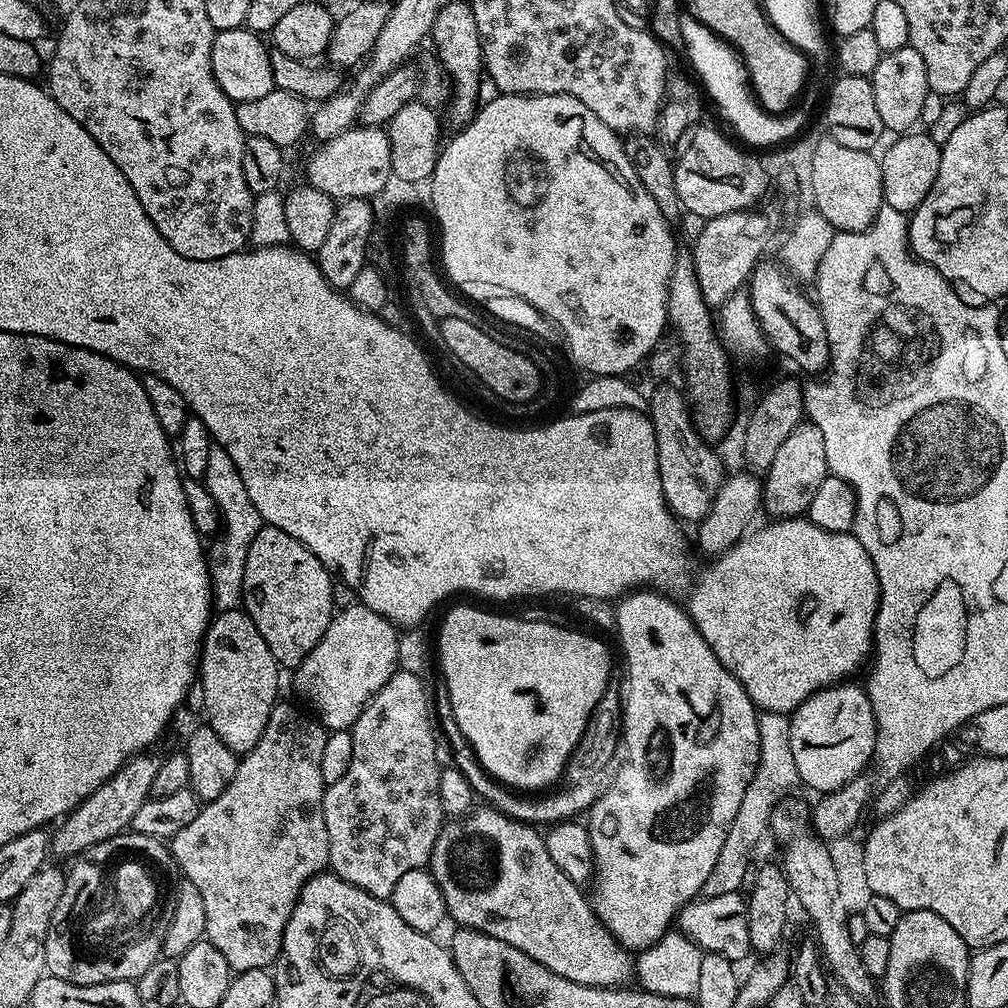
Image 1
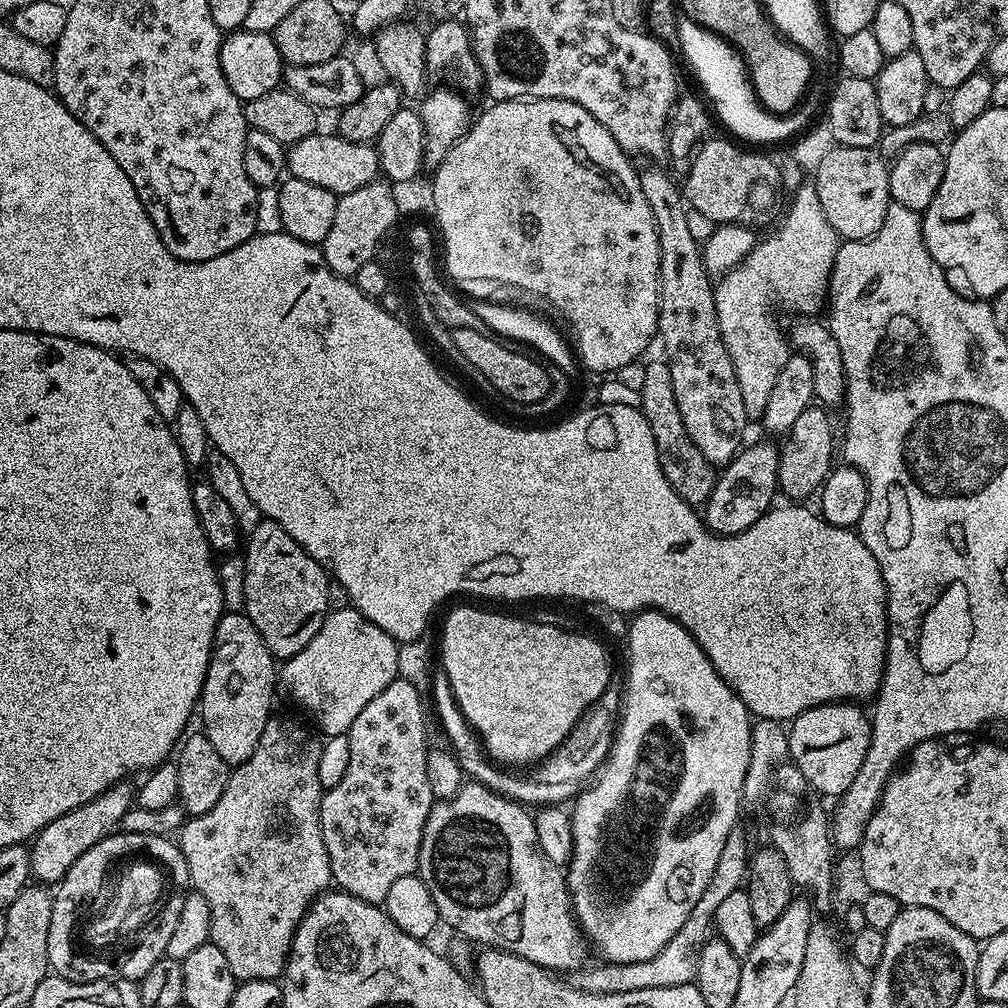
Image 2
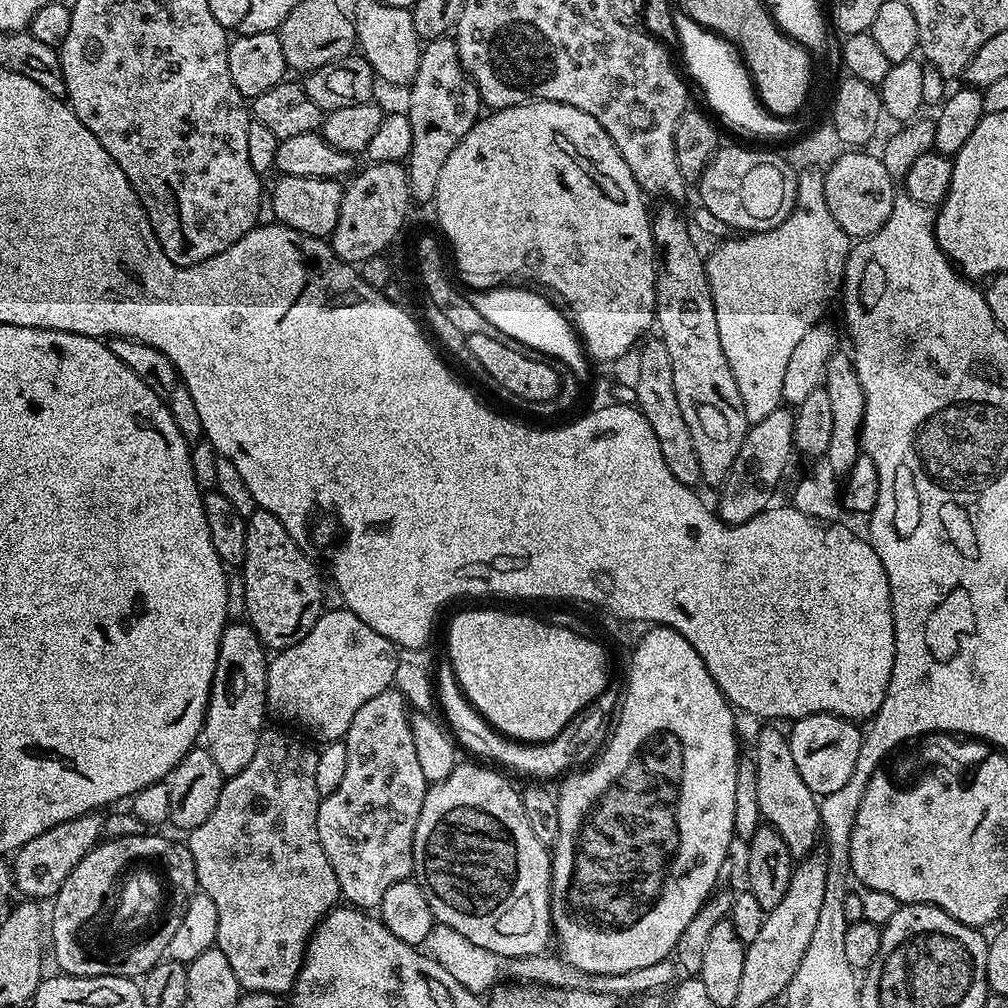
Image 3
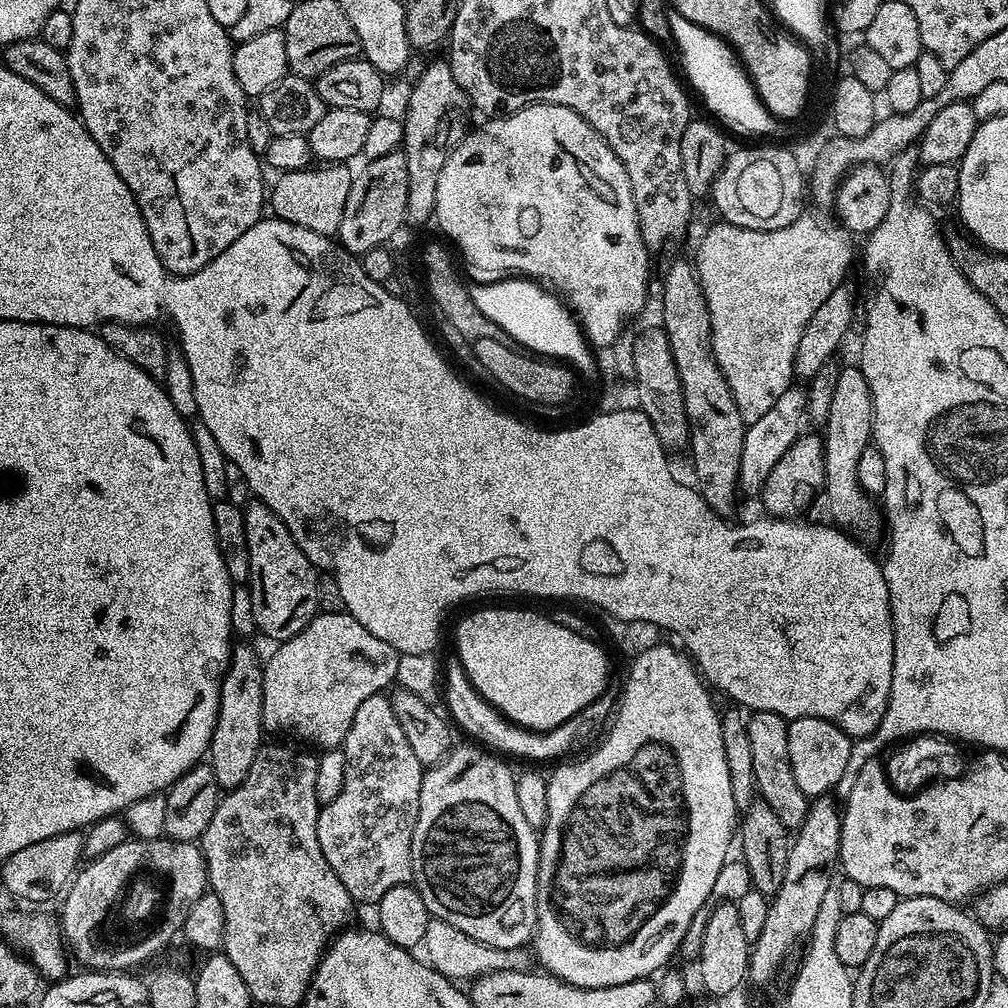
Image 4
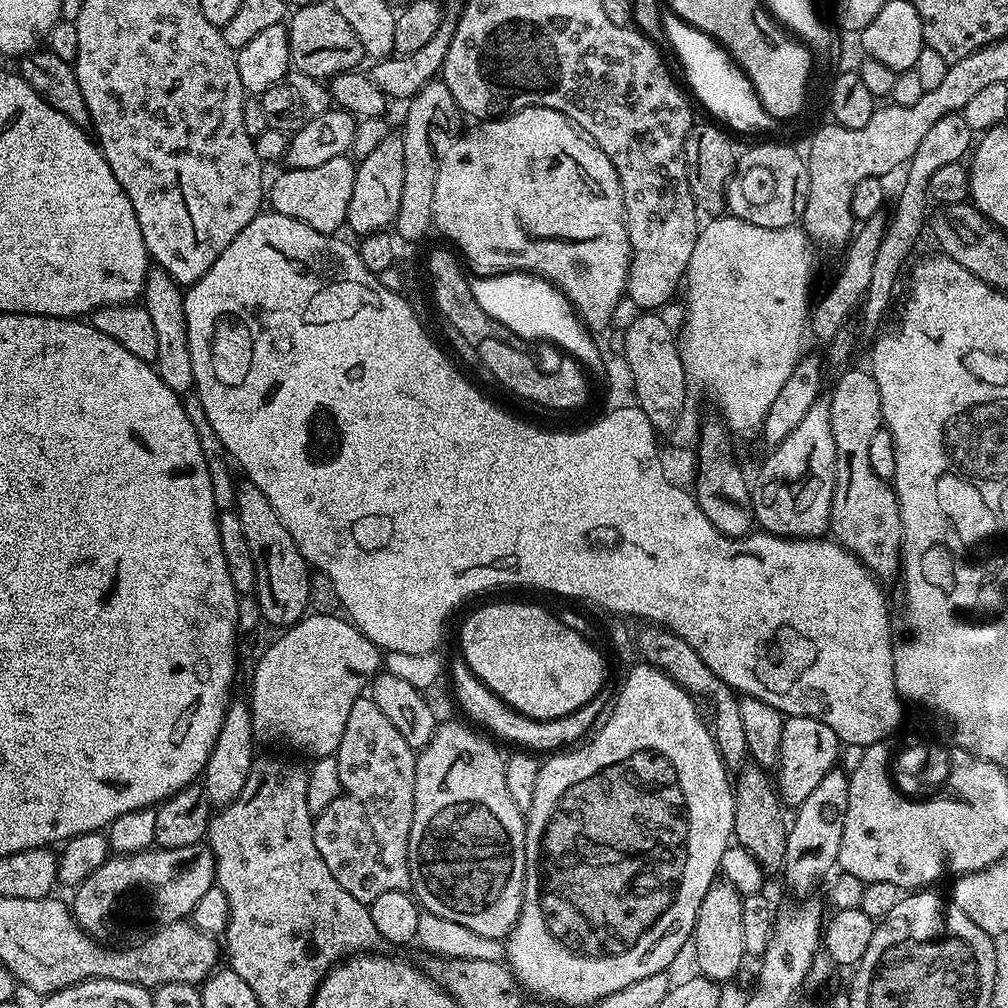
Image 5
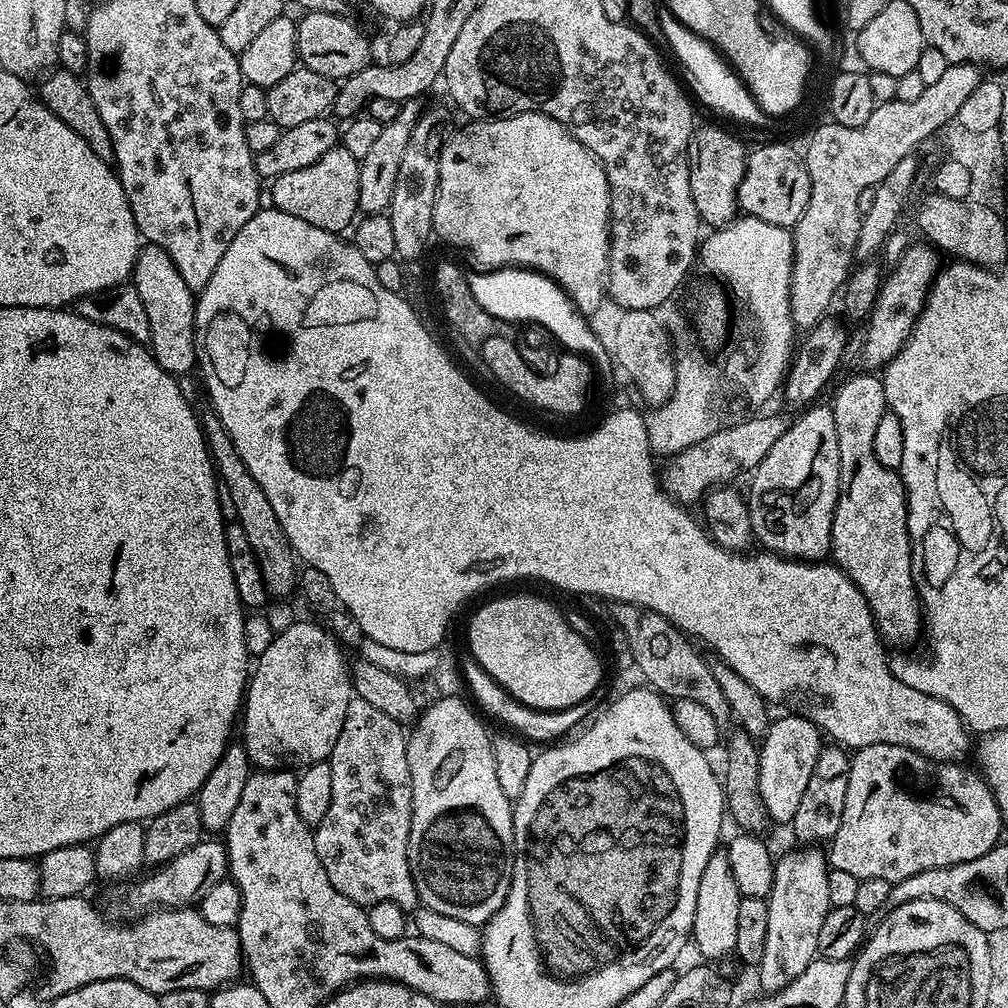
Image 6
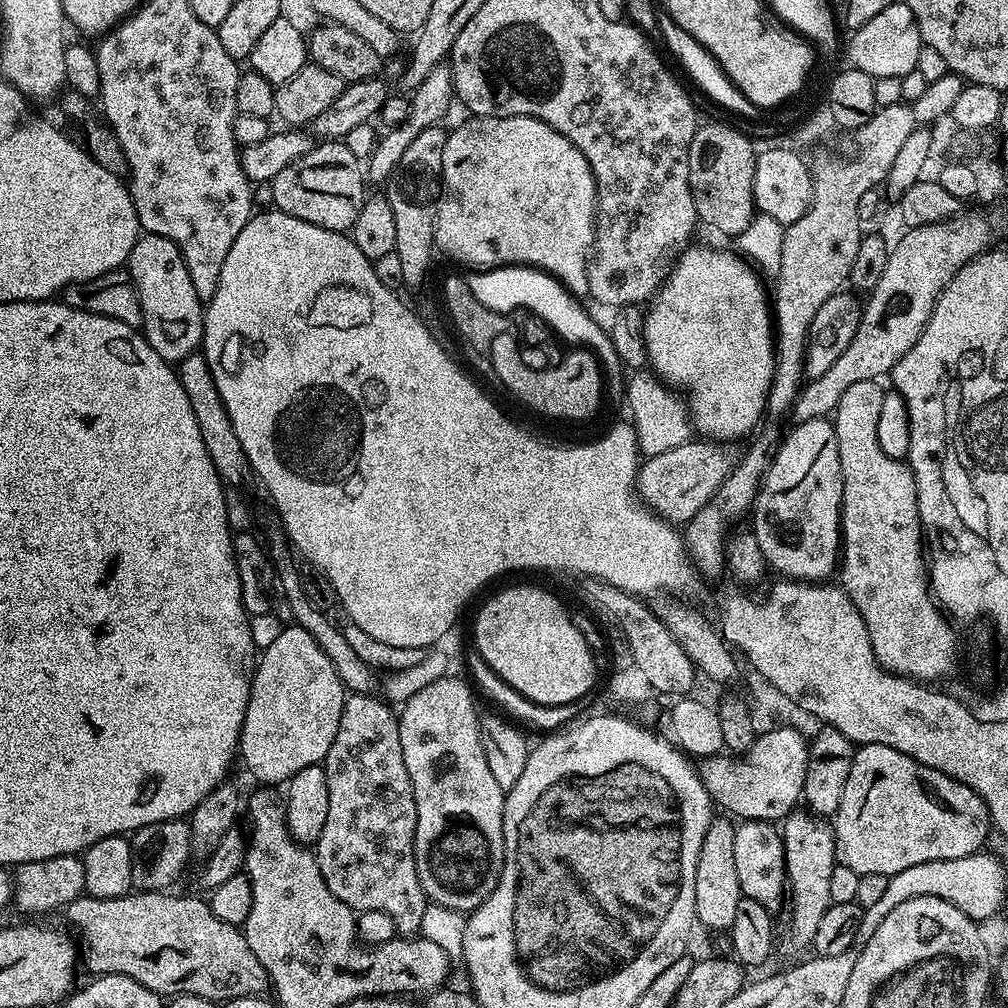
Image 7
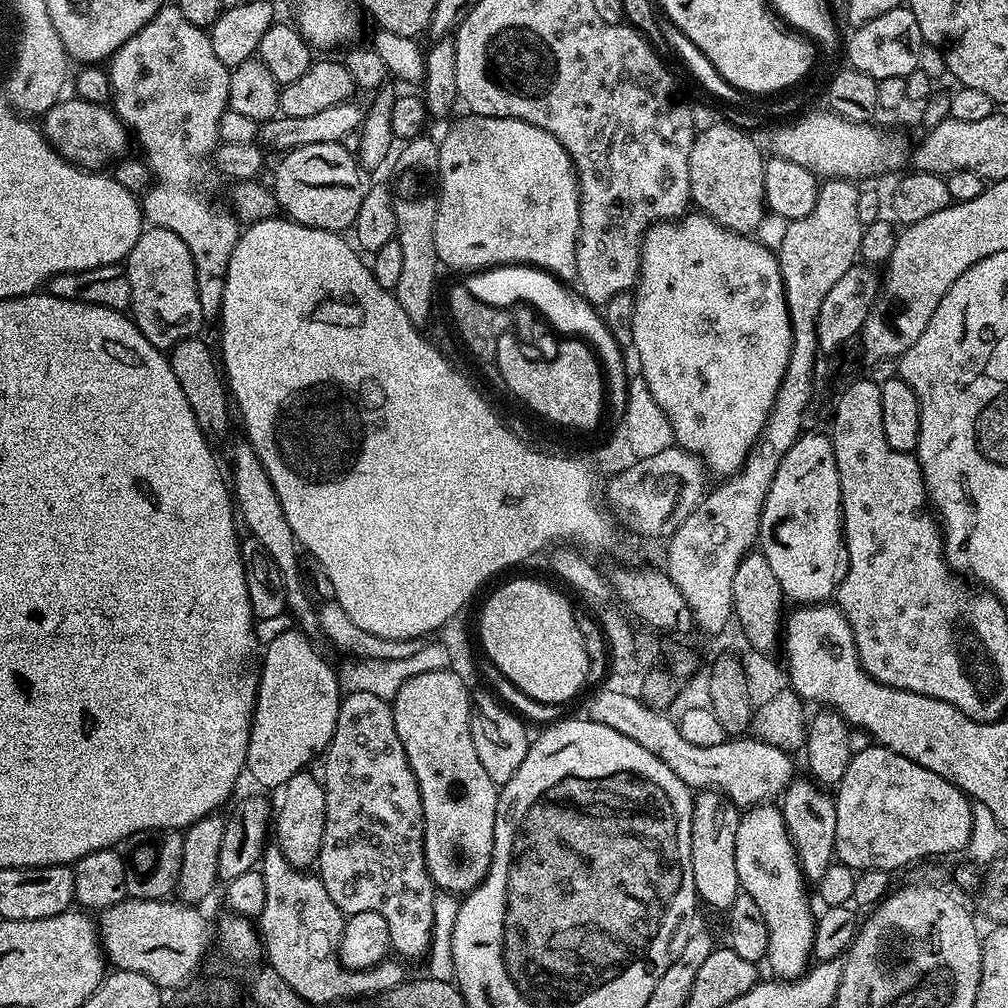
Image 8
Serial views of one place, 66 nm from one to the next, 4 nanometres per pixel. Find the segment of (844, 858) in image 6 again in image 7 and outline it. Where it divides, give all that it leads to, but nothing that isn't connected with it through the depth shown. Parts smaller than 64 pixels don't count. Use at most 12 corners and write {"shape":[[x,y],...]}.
{"shape":[[861,744],[837,864],[890,877],[981,851],[970,786]]}

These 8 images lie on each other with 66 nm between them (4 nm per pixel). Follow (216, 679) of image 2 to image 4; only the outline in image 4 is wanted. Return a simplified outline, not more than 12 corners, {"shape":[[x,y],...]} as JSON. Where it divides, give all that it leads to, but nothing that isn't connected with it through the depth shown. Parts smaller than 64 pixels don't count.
{"shape":[[237,643],[207,755],[222,790],[250,774],[266,732],[264,670]]}

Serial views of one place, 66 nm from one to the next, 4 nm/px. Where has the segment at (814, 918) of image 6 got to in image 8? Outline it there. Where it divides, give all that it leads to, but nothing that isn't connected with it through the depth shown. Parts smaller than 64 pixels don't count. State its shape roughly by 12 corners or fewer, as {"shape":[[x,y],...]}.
{"shape":[[793,779],[780,813],[800,869],[819,882],[836,854],[836,801]]}

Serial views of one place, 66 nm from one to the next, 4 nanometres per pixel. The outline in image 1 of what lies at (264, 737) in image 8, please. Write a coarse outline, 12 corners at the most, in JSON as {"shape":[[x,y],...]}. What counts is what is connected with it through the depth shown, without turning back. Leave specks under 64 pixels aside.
{"shape":[[357,602],[294,670],[328,732],[349,731],[400,663],[396,625]]}

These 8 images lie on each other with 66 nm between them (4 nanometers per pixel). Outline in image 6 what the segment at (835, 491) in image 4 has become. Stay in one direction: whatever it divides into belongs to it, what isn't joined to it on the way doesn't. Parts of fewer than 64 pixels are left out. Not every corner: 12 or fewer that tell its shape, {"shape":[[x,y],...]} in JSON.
{"shape":[[879,375],[830,400],[831,559],[889,645],[922,636],[908,495],[874,458]]}

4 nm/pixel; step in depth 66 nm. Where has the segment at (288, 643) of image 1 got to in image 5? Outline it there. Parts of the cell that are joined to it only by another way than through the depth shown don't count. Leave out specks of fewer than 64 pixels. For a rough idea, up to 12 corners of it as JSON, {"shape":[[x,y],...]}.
{"shape":[[241,482],[254,599],[280,630],[309,611],[310,565],[270,498]]}

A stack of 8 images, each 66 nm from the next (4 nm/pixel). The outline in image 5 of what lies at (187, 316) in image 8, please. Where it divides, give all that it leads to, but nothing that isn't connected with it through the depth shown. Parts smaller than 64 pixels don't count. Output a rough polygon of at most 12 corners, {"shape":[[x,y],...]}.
{"shape":[[159,266],[144,277],[162,382],[194,388],[181,285]]}

